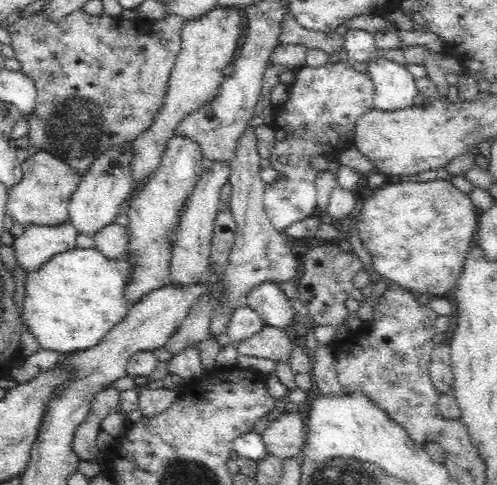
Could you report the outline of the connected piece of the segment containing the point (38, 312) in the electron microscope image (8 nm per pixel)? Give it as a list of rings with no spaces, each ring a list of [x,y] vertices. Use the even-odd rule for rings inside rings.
[[[76,248],[25,270],[20,323],[44,350],[66,356],[92,348],[127,315],[120,295],[126,284],[126,258],[107,260],[98,250]]]

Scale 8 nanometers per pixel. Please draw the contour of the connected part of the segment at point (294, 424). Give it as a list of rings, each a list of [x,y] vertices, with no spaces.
[[[302,409],[284,411],[278,418],[269,421],[263,431],[268,453],[280,457],[297,458],[307,439],[307,421],[300,415]]]

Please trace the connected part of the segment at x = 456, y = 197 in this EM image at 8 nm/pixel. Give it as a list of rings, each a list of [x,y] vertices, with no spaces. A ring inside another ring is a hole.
[[[440,179],[425,183],[392,182],[376,189],[371,197],[360,203],[357,215],[356,232],[372,259],[373,276],[380,276],[387,284],[394,284],[409,293],[437,298],[456,288],[470,244],[476,239],[480,212],[467,194]]]

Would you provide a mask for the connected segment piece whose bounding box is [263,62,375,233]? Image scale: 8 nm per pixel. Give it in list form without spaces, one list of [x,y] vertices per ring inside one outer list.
[[[328,62],[320,68],[304,66],[300,71],[295,72],[295,81],[288,87],[288,92],[288,101],[273,107],[275,119],[271,126],[277,131],[276,146],[269,158],[271,166],[283,173],[284,177],[268,183],[263,194],[268,220],[279,233],[283,233],[284,229],[292,226],[294,222],[314,215],[317,209],[314,169],[308,161],[310,156],[328,154],[328,152],[339,153],[344,150],[348,144],[351,144],[352,128],[358,118],[367,111],[375,109],[373,106],[374,85],[370,84],[370,79],[364,73],[355,71],[350,62],[336,64]]]

